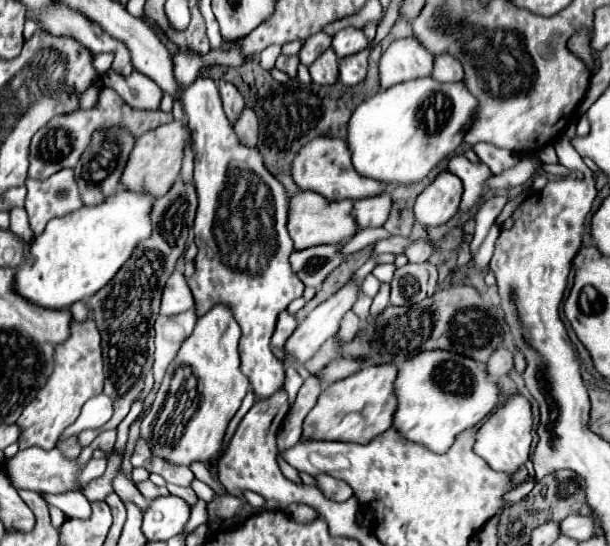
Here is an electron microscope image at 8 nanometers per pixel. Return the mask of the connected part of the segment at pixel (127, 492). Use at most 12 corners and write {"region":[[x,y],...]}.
{"region":[[123,468],[113,478],[113,492],[121,502],[135,504],[141,514],[151,504],[125,476]]}

